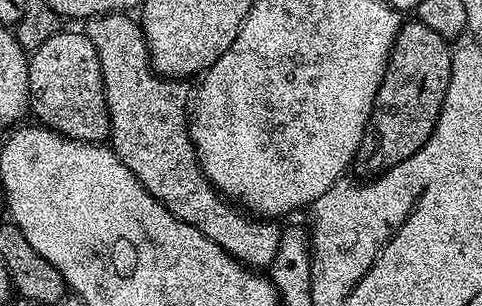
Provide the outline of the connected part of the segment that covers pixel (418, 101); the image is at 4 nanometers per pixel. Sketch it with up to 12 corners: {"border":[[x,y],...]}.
{"border":[[401,23],[375,115],[404,128],[380,140],[381,165],[421,148],[452,73],[449,41]]}

